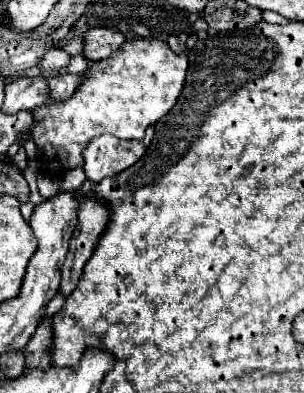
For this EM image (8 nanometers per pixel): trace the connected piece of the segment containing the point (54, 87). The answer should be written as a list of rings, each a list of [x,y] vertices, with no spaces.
[[[69,73],[61,77],[49,77],[49,89],[51,89],[49,101],[69,99],[81,81],[83,81],[81,75],[69,75]]]

